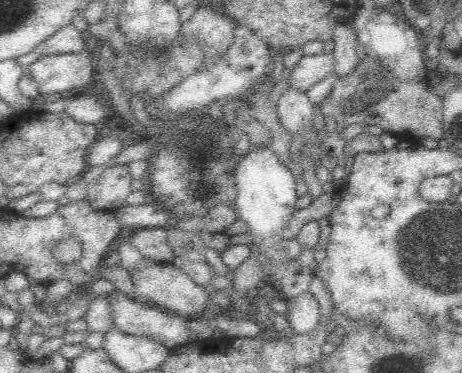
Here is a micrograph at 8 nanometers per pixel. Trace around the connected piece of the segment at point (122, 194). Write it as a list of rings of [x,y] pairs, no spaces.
[[[112,162],[98,179],[91,182],[84,199],[98,211],[114,211],[126,205],[133,178],[126,163]]]

